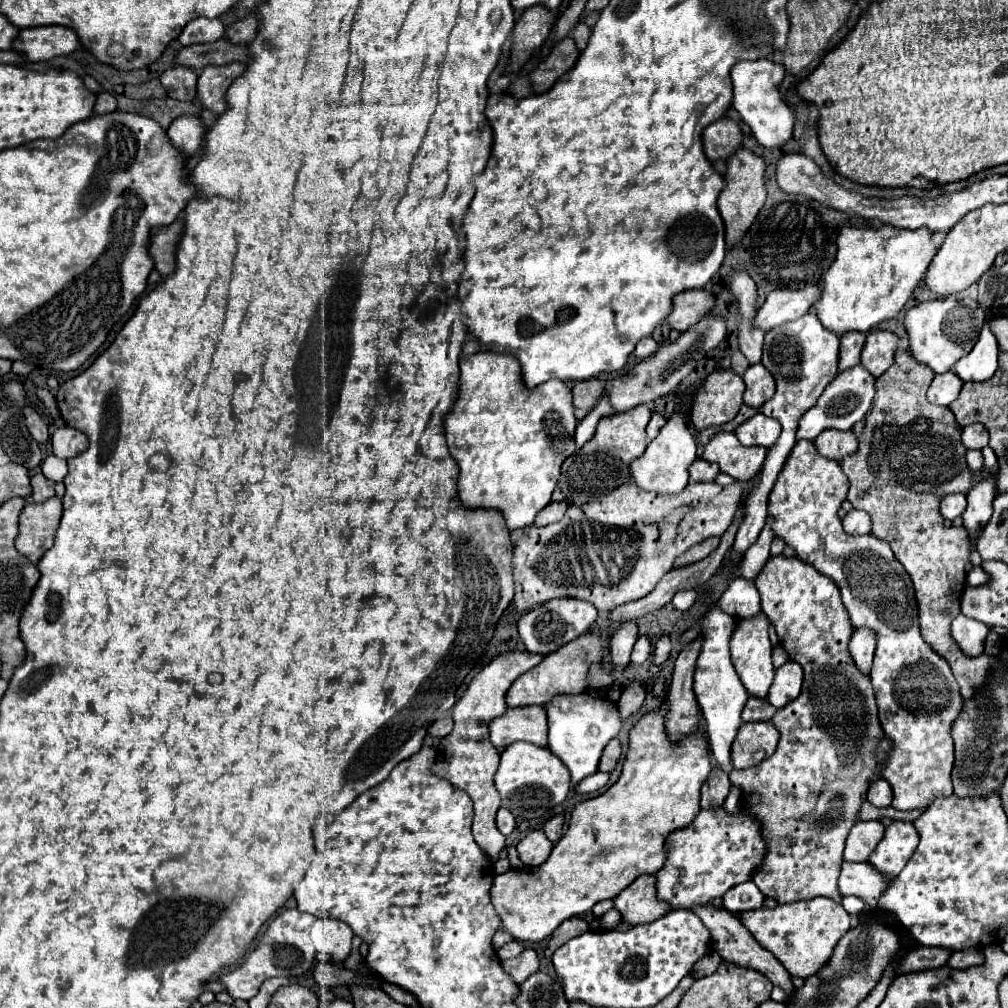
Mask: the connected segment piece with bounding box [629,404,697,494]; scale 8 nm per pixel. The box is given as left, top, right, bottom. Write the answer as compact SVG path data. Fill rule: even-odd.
M683 404L679 412L675 412L667 424L661 428L659 436L649 442L647 450L635 458L635 462L629 468L631 480L645 492L655 492L655 494L679 494L689 480L689 466L697 458L697 446L695 438L687 428L687 406Z

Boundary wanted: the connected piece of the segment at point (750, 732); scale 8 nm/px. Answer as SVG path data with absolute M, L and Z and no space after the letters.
M773 722L743 724L731 746L733 768L757 766L757 752L763 750L765 756L771 756L777 750L777 742L779 742L779 732L773 726Z

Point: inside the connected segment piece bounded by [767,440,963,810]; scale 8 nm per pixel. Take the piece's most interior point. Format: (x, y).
(916, 705)

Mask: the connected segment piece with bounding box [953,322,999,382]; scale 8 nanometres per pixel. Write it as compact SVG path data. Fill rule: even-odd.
M985 322L981 336L973 350L959 358L957 364L953 366L953 372L963 380L963 382L981 382L989 380L995 370L997 370L997 356L999 356L999 346L997 338L989 328L989 322Z

